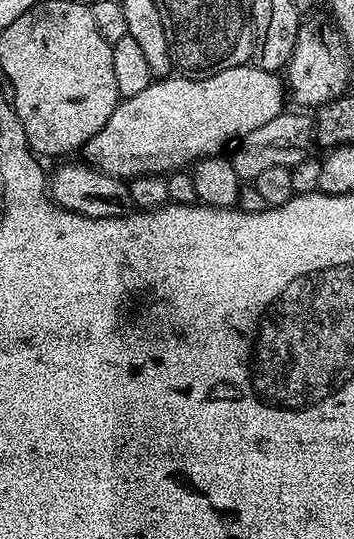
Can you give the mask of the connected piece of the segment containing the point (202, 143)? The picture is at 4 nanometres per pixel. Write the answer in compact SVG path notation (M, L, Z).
M252 63L239 65L209 77L169 75L153 80L152 84L146 87L146 91L123 98L110 115L110 119L106 119L106 127L102 127L102 131L98 131L94 139L86 142L82 156L93 169L101 169L111 177L131 179L145 175L167 175L187 170L204 157L223 154L237 139L257 127L262 127L262 123L270 123L270 119L285 112L285 109L285 82L277 74L257 69Z

